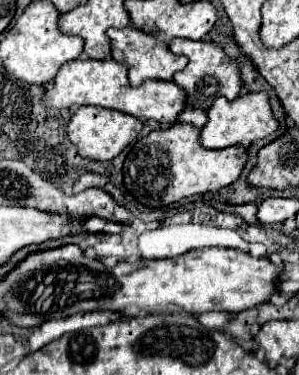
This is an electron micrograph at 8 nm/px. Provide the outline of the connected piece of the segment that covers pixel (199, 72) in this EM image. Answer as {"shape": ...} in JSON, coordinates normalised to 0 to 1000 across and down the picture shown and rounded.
{"shape":[[[575,104],[562,115],[569,136],[589,147],[615,147],[629,152],[629,173],[602,189],[582,195],[575,216],[622,248],[622,285],[642,291],[676,291],[696,296],[702,280],[729,264],[729,259],[756,259],[756,264],[789,264],[796,243],[809,232],[803,216],[803,195],[783,163],[769,163],[756,152],[756,141],[742,136],[742,120],[709,115],[709,109],[635,109],[635,104]]]}

